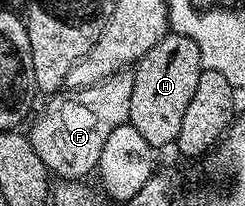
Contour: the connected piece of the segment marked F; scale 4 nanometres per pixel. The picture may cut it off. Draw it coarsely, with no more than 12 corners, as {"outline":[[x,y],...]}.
{"outline":[[120,71],[60,91],[28,137],[50,174],[84,180],[130,120]]}

